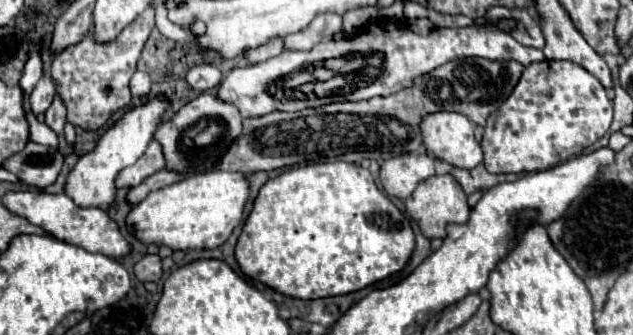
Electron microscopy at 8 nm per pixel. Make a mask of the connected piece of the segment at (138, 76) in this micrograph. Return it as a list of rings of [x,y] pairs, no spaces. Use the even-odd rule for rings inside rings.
[[[137,71],[133,77],[131,77],[131,93],[135,97],[141,97],[141,95],[147,95],[151,89],[151,77],[143,71]]]

